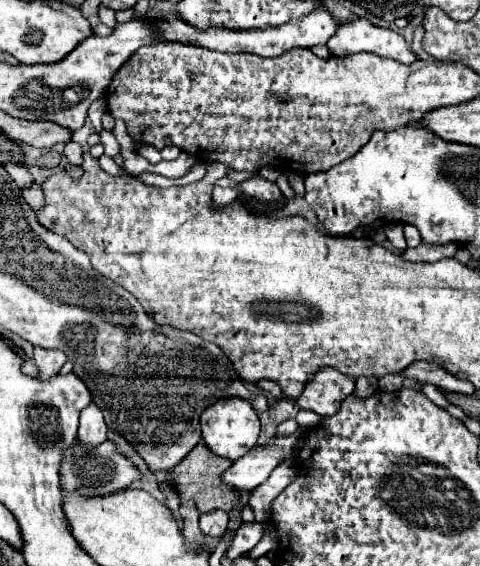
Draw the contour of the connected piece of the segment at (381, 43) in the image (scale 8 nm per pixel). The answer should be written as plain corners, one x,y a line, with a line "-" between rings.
365,18
341,24
337,34
329,40
329,52
333,56
349,56
357,52
371,52
377,56
393,58
403,64
413,64
415,54
407,46
405,38
393,30
377,28

